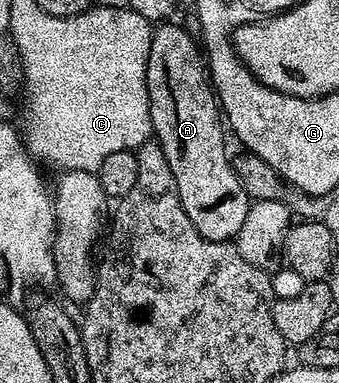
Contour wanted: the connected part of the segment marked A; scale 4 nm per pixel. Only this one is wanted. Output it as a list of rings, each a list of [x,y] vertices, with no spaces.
[[[158,26],[153,33],[145,78],[153,135],[167,157],[167,165],[171,165],[171,173],[175,177],[183,209],[187,209],[187,217],[191,217],[195,229],[199,229],[199,233],[205,239],[229,241],[240,233],[251,200],[239,177],[233,172],[230,152],[225,152],[227,131],[223,126],[223,115],[219,110],[215,92],[207,78],[207,67],[199,50],[198,40],[194,36],[193,40],[181,27],[160,27]]]

